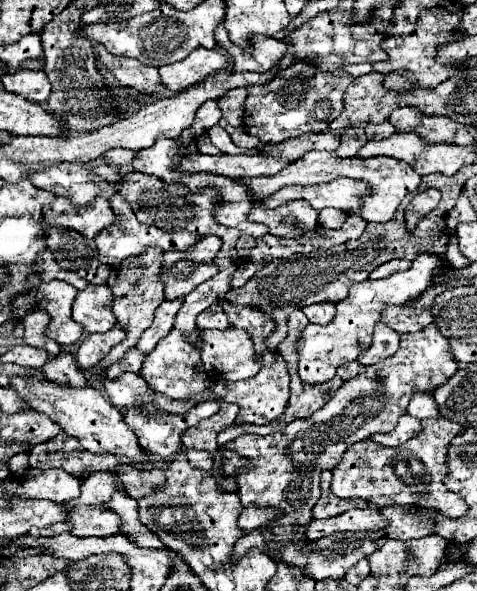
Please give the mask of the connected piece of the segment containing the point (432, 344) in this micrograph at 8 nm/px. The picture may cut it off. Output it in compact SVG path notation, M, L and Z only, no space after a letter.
M428 324L416 336L402 334L400 348L394 356L368 366L364 374L344 382L334 398L310 418L294 420L286 424L284 430L270 436L242 434L228 442L226 446L230 450L250 458L254 466L254 470L236 478L242 506L282 510L282 516L272 520L272 526L260 528L268 534L268 550L280 550L280 546L286 546L288 542L296 542L296 546L304 544L304 534L296 534L292 526L308 526L308 522L312 522L312 508L320 498L320 474L332 470L350 444L360 442L374 432L392 432L414 392L434 392L456 370L458 362L452 358L450 342L440 334L436 324Z

